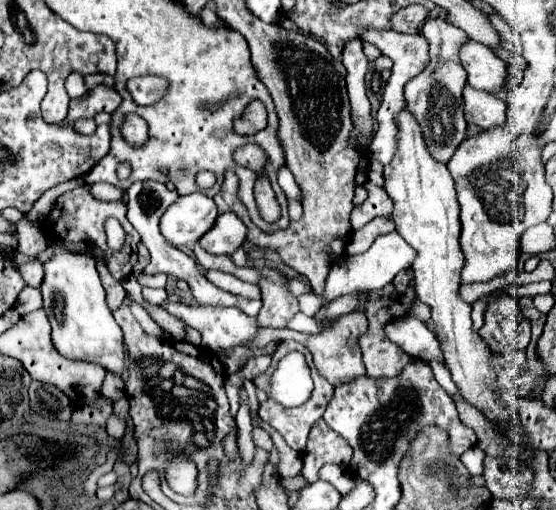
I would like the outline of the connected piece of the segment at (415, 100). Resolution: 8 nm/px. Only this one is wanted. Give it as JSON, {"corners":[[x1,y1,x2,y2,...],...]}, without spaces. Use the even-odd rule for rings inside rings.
{"corners":[[441,17,425,21,421,33,427,37,431,45,431,63,421,75,413,77,405,85,407,111,419,123,425,137,425,145,429,153,433,153,433,159,439,163,449,163,449,159,465,139,465,129,467,129,467,121,463,117,463,107,461,107,463,103,461,87,465,85,467,75,465,69,461,67,461,61,457,59,459,45,467,41,467,35,461,29,453,27,451,23,445,23,445,19]]}

